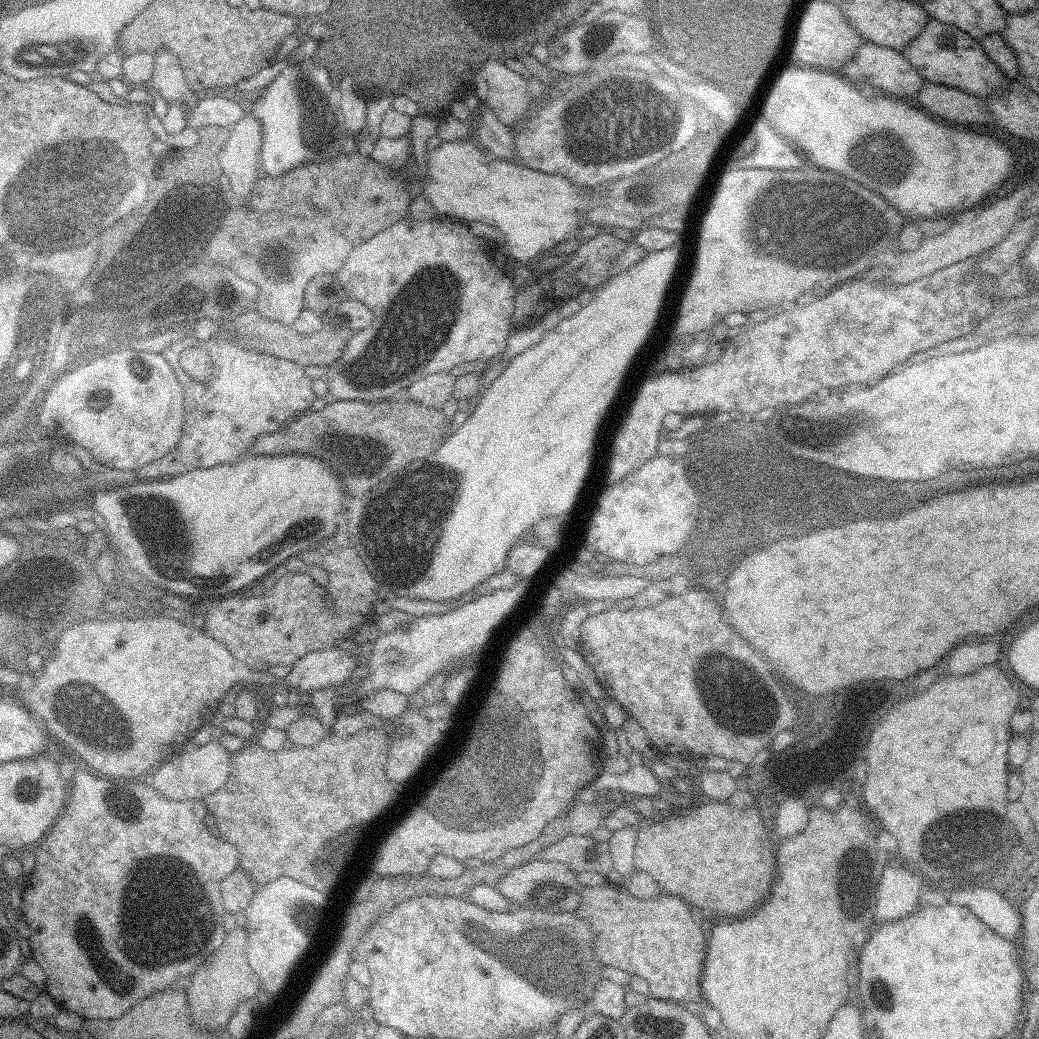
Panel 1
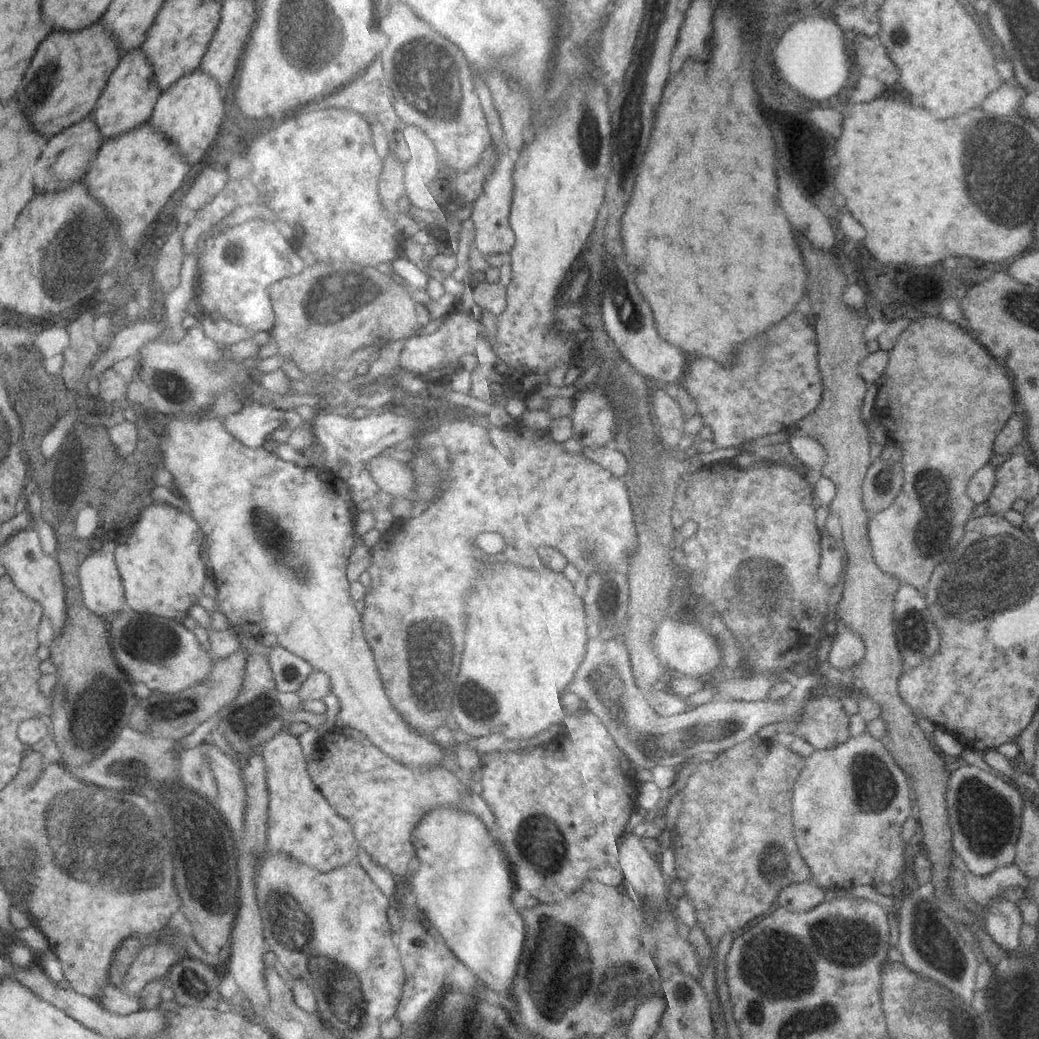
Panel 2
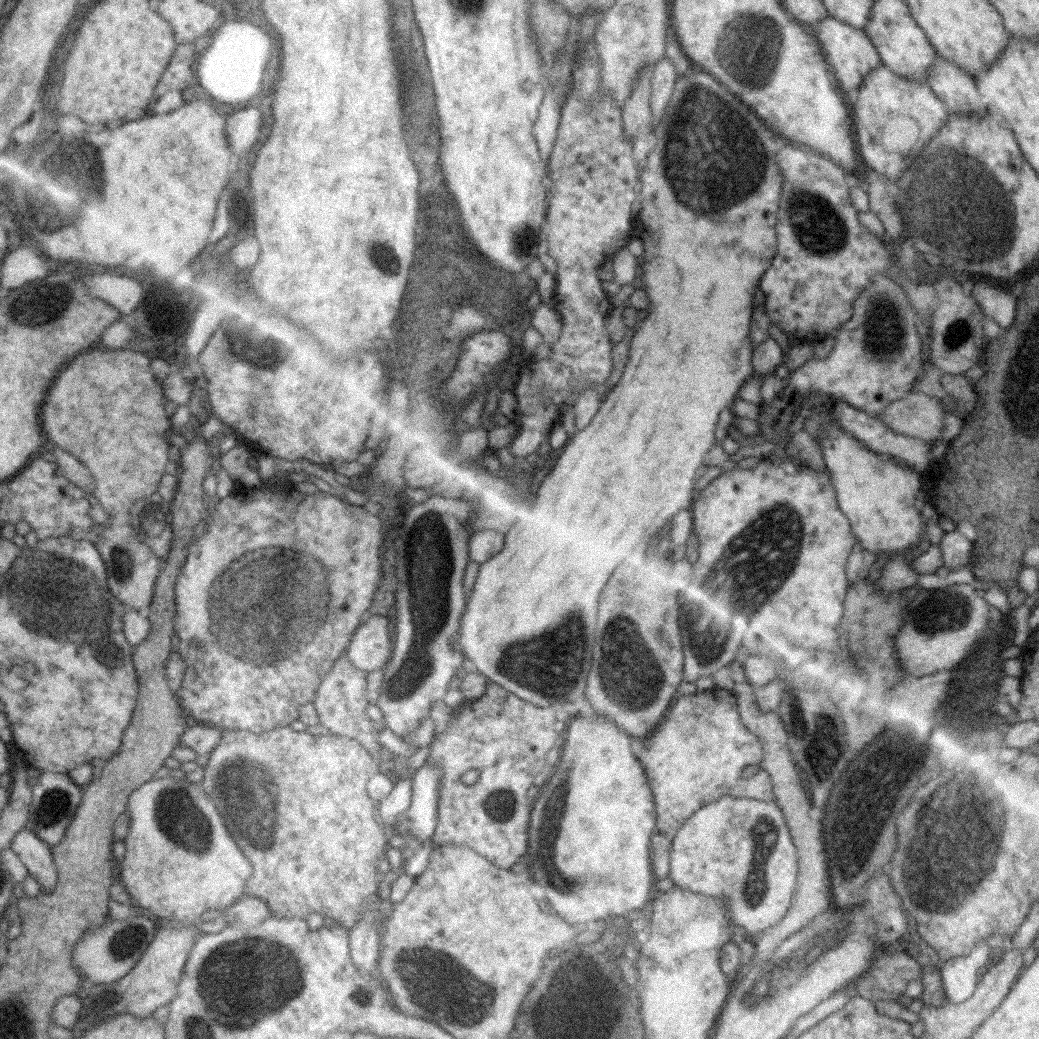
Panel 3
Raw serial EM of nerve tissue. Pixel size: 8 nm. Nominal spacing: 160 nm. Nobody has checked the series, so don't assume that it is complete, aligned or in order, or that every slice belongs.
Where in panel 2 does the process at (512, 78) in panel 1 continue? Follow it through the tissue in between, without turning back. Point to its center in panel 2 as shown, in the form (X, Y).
(279, 536)

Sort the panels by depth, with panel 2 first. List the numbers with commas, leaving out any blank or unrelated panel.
2, 3, 1

